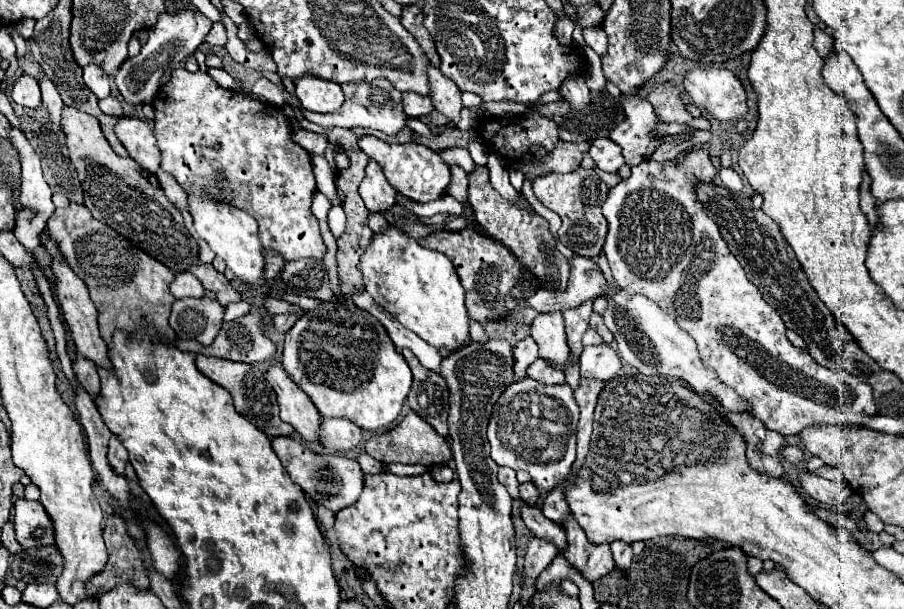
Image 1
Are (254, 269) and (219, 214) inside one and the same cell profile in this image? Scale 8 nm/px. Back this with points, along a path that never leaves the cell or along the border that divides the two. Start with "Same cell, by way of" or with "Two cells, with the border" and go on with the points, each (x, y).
Same cell, by way of (251, 271)

